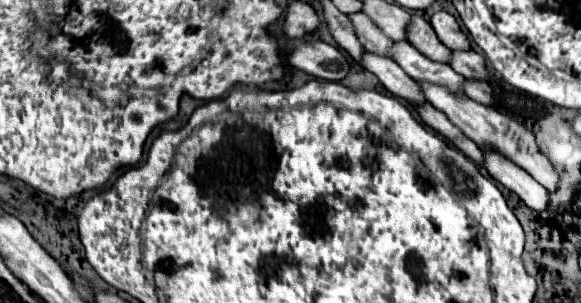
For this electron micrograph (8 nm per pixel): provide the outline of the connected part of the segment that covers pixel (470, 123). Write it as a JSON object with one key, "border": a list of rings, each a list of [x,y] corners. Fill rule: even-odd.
{"border":[[[416,80],[416,84],[424,92],[426,100],[432,106],[436,106],[438,110],[442,110],[448,116],[448,120],[452,124],[456,124],[470,140],[474,140],[476,144],[482,144],[482,140],[490,140],[490,144],[498,144],[498,148],[502,148],[502,152],[506,152],[506,156],[510,156],[510,160],[514,160],[518,166],[526,168],[526,172],[530,172],[530,176],[534,176],[546,190],[556,190],[558,174],[556,174],[554,166],[550,164],[550,160],[538,150],[532,132],[522,128],[512,118],[506,118],[504,114],[500,114],[492,106],[484,106],[484,104],[478,104],[470,98],[458,96],[452,90],[448,90],[446,86],[438,86],[438,84],[432,84],[426,80]]]}

